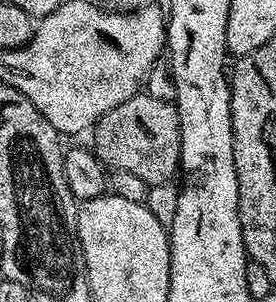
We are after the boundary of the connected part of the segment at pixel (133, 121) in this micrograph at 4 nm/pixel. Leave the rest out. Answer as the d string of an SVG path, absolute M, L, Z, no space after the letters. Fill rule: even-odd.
M140 91L135 96L125 99L113 111L109 111L104 117L96 121L93 126L95 133L95 145L93 151L99 156L100 161L108 170L129 171L130 174L137 175L143 179L147 186L162 185L172 180L171 176L176 176L180 168L179 160L179 116L174 104L170 100L153 98L147 91Z

